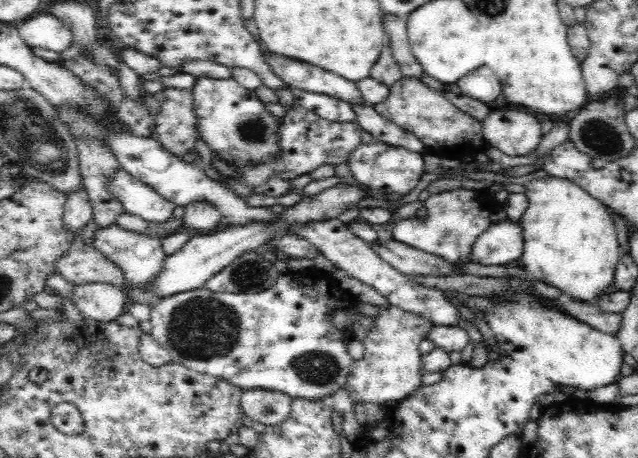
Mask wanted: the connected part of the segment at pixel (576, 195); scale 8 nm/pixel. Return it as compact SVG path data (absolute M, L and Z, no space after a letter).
M555 176L529 181L524 187L528 206L518 221L524 243L519 260L524 268L539 281L561 290L576 301L589 303L598 296L603 297L607 287L614 283L616 265L622 254L608 207L577 184Z

